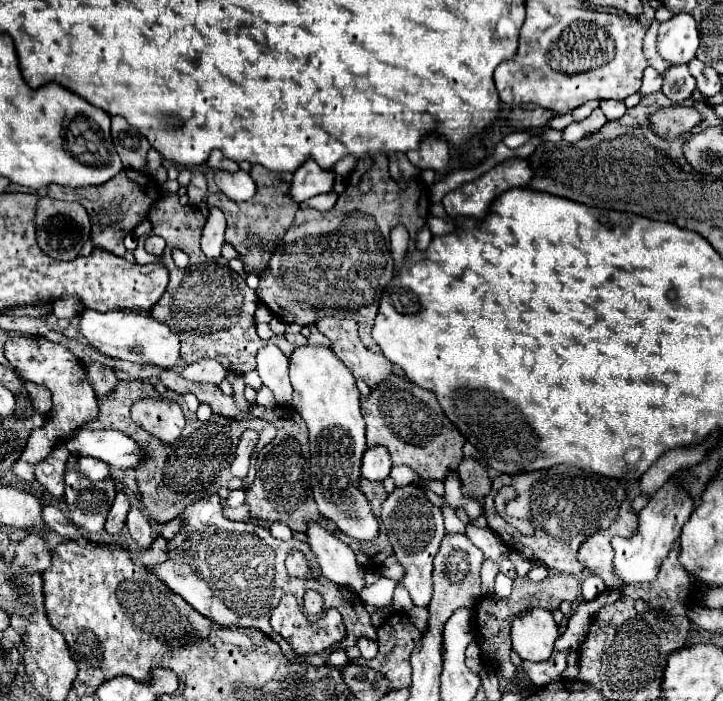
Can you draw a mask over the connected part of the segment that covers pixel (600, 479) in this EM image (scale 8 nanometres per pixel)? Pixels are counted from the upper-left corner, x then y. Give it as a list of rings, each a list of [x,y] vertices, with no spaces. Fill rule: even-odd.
[[[555,465],[547,471],[495,477],[493,489],[485,497],[485,517],[489,521],[489,527],[495,533],[499,533],[501,541],[507,547],[523,553],[529,561],[545,563],[550,570],[555,570],[555,573],[579,575],[581,571],[585,571],[583,565],[577,561],[577,551],[581,543],[595,531],[607,529],[615,521],[625,497],[627,489],[625,483],[619,479],[585,473],[569,465]],[[503,485],[513,485],[517,489],[521,501],[521,517],[533,523],[535,527],[533,537],[525,537],[521,533],[501,533],[501,521],[499,515],[495,513],[493,499]]]

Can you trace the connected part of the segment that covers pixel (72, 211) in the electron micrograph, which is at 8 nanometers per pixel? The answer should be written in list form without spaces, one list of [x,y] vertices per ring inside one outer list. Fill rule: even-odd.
[[[41,197],[35,211],[35,225],[37,225],[37,245],[45,255],[55,257],[59,261],[75,259],[85,241],[89,239],[89,215],[81,203],[53,201],[49,197]]]

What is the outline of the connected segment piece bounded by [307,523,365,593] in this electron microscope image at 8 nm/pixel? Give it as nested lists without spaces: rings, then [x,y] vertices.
[[[311,523],[307,537],[307,543],[311,545],[321,565],[323,577],[331,579],[341,587],[349,587],[349,591],[353,593],[361,593],[361,589],[365,587],[365,569],[357,565],[351,547],[347,547],[343,541],[339,541],[317,523]]]

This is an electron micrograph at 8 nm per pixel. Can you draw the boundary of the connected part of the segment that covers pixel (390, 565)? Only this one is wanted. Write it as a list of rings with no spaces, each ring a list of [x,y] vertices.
[[[392,554],[383,563],[381,574],[389,579],[400,582],[405,574],[405,570]]]

